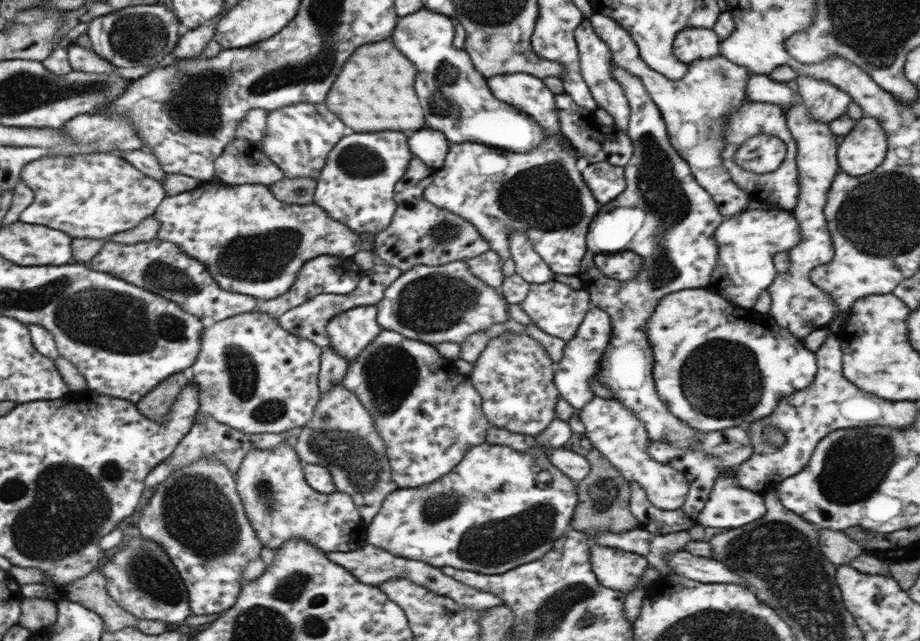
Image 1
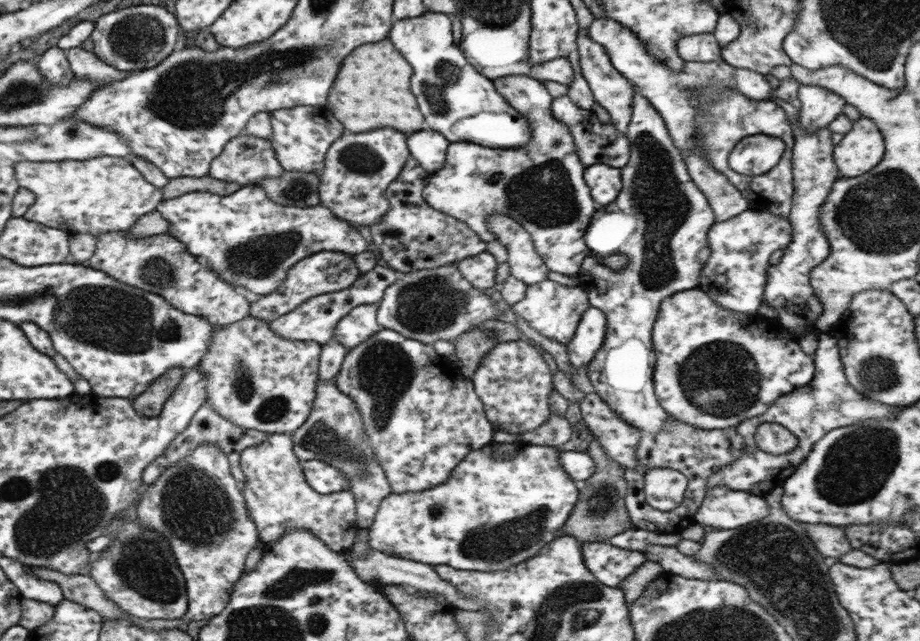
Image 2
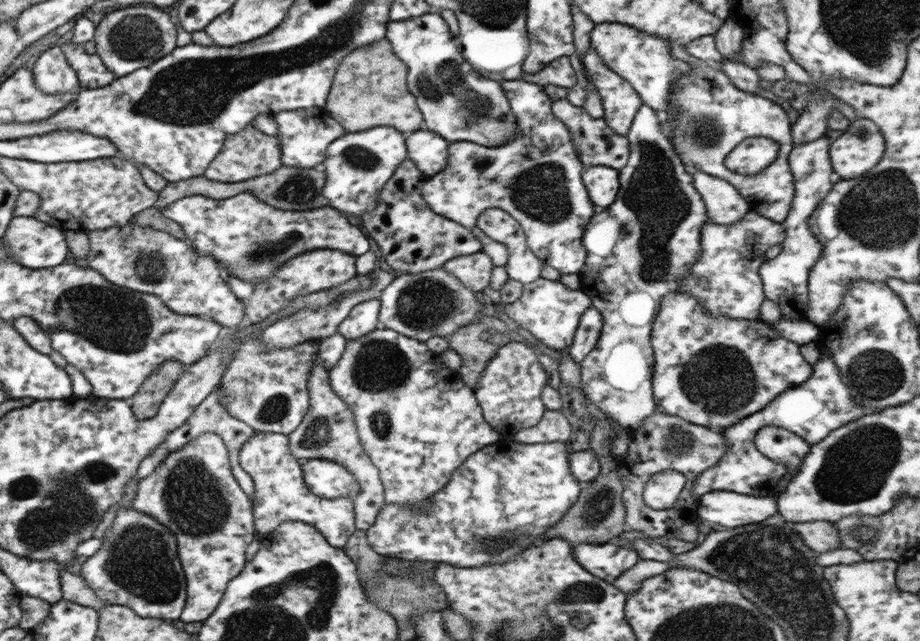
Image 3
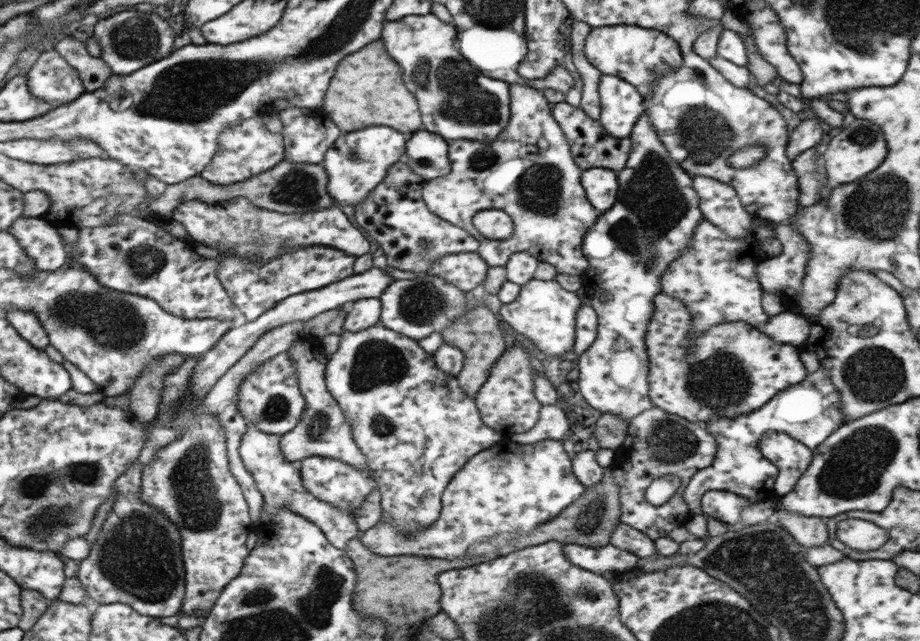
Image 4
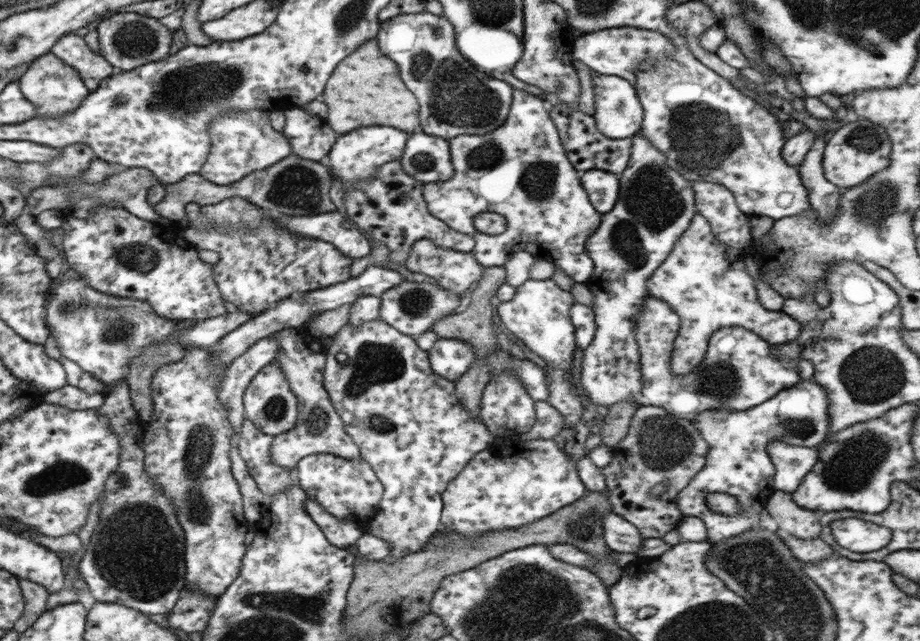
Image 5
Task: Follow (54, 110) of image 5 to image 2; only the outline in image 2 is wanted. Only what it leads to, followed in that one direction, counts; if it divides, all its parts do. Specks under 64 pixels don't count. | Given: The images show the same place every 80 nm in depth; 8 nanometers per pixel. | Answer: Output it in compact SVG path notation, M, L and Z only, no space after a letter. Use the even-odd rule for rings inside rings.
M48 48L34 63L49 84L69 84L75 78L67 53L61 48Z

